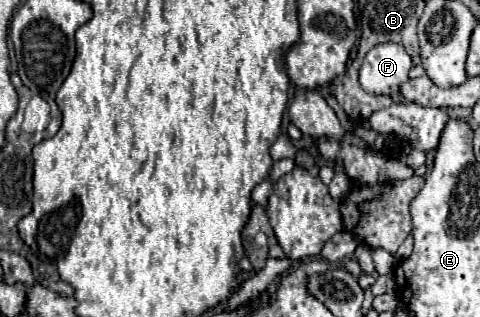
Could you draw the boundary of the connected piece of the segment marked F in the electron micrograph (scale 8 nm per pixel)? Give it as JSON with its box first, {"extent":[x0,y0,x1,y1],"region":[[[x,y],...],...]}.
{"extent":[360,44,412,96],"region":[[[380,44],[372,48],[360,68],[360,84],[368,94],[396,96],[400,86],[408,82],[412,58],[402,46]]]}

